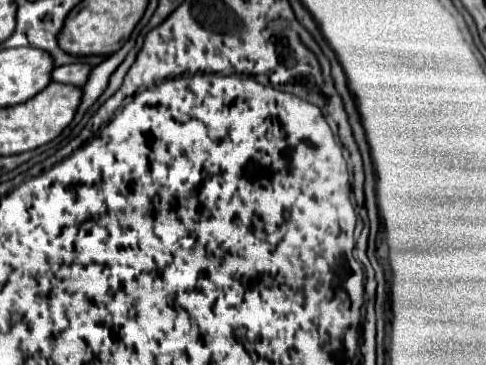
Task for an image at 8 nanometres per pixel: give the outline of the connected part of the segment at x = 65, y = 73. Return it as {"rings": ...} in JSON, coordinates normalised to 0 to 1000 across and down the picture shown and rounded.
{"rings":[[[140,175],[140,181],[119,181],[111,186],[107,225],[128,225],[128,230],[148,230],[148,236],[169,236],[185,203],[181,175]]]}

